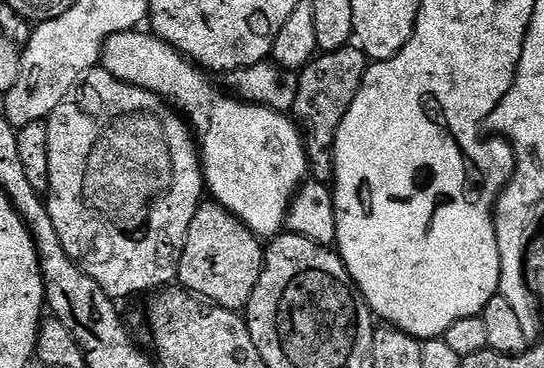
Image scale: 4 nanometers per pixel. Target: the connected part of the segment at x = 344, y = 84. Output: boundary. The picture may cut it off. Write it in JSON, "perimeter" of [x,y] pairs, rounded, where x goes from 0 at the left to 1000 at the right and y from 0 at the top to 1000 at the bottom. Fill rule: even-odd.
{"perimeter":[[[645,120],[623,136],[586,144],[548,201],[550,245],[544,250],[537,321],[555,367],[568,481],[579,495],[607,500],[614,492],[618,359],[632,315],[640,315],[647,272],[654,272],[654,250],[662,250],[675,177],[676,160],[667,136]]]}

